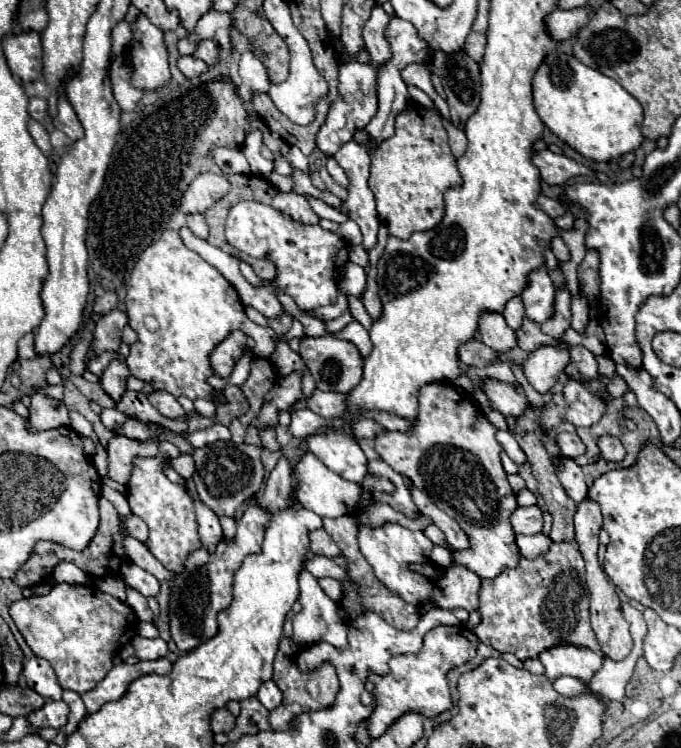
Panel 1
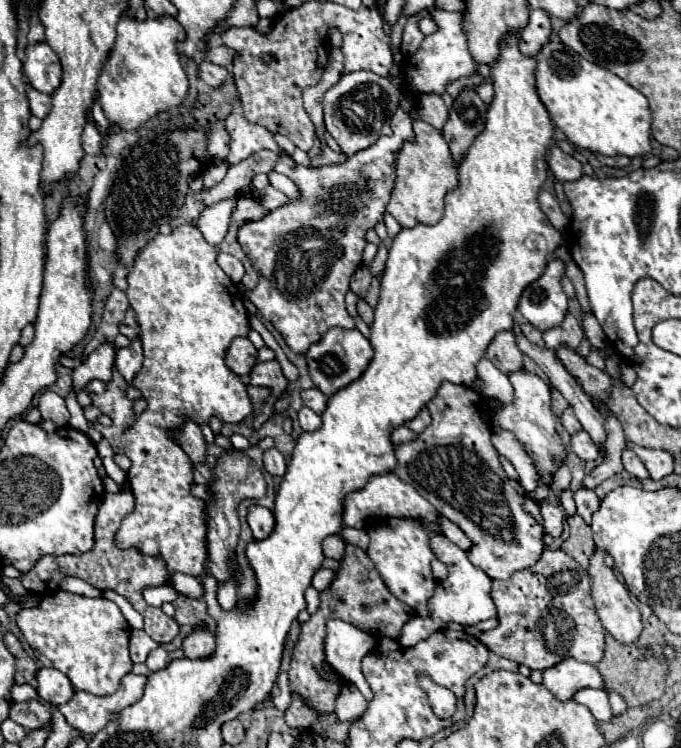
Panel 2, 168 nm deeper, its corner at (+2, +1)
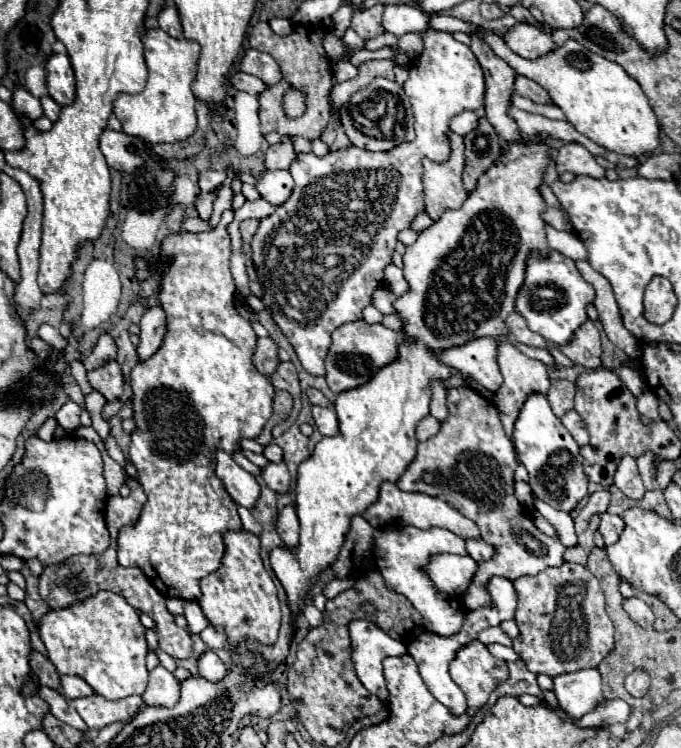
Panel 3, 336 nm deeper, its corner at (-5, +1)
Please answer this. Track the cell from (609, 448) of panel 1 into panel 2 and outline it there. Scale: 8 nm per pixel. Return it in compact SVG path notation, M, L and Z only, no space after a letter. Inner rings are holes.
M625 448L625 452L623 452L623 468L625 468L631 476L637 476L637 478L641 478L641 480L649 476L645 464L643 464L643 462L637 458L637 454L635 454L633 450L629 450L629 448Z

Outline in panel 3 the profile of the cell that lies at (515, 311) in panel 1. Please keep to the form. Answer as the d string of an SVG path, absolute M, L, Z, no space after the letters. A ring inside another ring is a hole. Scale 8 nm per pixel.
M624 456L622 462L618 464L618 472L616 472L616 476L614 476L614 484L618 486L618 490L620 490L624 496L628 496L628 498L632 498L632 500L644 498L646 488L644 488L644 484L642 484L640 474L638 474L638 466L636 466L636 462L634 462L630 456Z

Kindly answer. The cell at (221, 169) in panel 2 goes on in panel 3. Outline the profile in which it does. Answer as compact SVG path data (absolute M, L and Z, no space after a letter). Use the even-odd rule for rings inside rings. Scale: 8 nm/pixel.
M202 192L196 200L196 210L198 210L198 216L202 220L208 220L212 216L212 202L214 202L214 192Z

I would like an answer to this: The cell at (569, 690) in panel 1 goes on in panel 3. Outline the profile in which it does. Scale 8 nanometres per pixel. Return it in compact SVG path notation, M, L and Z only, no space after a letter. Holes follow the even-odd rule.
M614 700L614 702L602 702L596 706L594 712L582 716L580 720L574 720L578 728L600 728L600 726L612 726L616 722L626 724L628 718L632 716L632 708L624 700Z

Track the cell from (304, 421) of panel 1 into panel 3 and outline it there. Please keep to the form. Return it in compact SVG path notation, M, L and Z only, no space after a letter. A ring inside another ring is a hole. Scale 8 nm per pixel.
M312 406L314 422L316 428L320 430L322 436L336 436L338 432L338 418L332 408L322 408L322 406Z

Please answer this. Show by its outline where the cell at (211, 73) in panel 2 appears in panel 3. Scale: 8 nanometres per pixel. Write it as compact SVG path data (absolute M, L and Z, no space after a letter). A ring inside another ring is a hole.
M244 72L234 74L230 82L232 82L232 86L234 86L236 90L248 92L248 94L252 94L252 96L258 96L260 92L264 92L264 90L266 90L266 84L264 84L260 78L250 76L250 74L244 74Z

